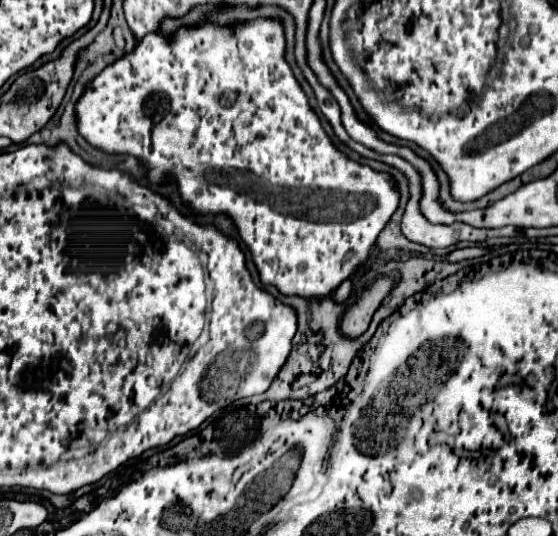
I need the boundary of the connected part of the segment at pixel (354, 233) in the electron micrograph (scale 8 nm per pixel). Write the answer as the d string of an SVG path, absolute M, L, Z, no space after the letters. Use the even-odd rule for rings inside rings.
M256 19L252 23L246 23L244 27L228 29L228 27L192 27L192 29L180 29L172 41L166 41L160 33L146 35L134 53L124 55L122 59L114 61L110 67L106 67L84 91L80 101L76 103L76 117L78 117L78 131L80 135L96 149L102 149L106 153L130 153L142 159L150 173L148 179L152 183L162 183L168 177L174 177L178 181L180 195L184 203L192 207L196 213L218 213L224 211L232 217L242 241L250 247L252 259L262 275L262 283L278 287L284 295L302 295L302 297L324 297L330 295L344 279L352 277L358 267L368 259L378 233L388 223L390 215L398 207L398 191L392 185L392 179L386 173L372 171L366 165L358 165L356 161L342 155L332 141L326 137L320 119L308 105L308 97L296 83L292 71L288 69L284 61L284 31L282 23L274 19ZM290 191L322 191L322 193L290 193Z

